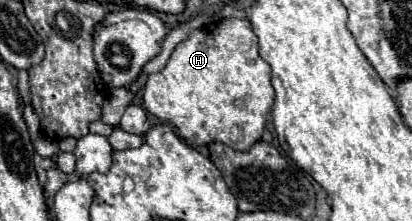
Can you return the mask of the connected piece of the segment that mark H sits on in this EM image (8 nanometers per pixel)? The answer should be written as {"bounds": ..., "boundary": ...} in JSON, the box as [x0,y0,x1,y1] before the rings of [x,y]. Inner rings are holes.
{"bounds":[144,18,274,152],"boundary":[[[226,18],[210,28],[194,30],[184,42],[180,42],[164,70],[150,74],[144,88],[144,108],[180,130],[180,136],[190,146],[208,146],[212,142],[222,142],[234,150],[246,152],[254,142],[262,138],[266,128],[268,112],[274,104],[274,88],[270,84],[270,64],[258,54],[258,38],[252,32],[250,20]]]}

